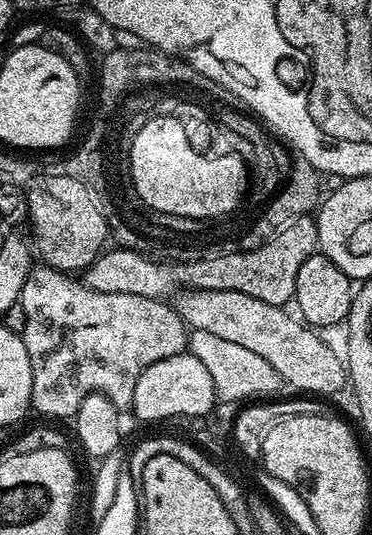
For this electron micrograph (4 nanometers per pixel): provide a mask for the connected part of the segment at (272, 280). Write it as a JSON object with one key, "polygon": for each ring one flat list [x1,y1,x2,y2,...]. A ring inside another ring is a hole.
{"polygon":[[307,216,291,222,255,250,235,248,231,254,214,252,207,258,186,262,157,262,149,258,149,253,141,250,110,248,86,267,84,281,88,288,109,294,131,294,162,300,179,293,183,288,227,290,256,296,256,300,264,300,264,304,285,307,293,299,296,272,300,272,300,264,304,264,304,260,308,260,308,256,315,254,318,249,317,224,313,217]]}

